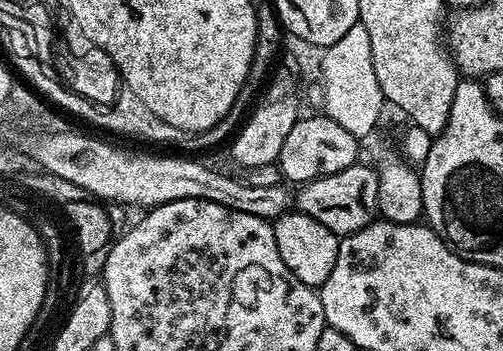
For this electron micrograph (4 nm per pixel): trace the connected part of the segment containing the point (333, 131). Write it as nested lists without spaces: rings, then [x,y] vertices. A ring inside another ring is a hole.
[[[303,115],[297,123],[293,123],[293,131],[289,131],[285,138],[277,164],[288,182],[312,181],[318,177],[333,175],[337,171],[345,171],[345,167],[356,164],[360,160],[359,145],[360,138],[345,131],[341,124],[335,123],[330,117]]]

